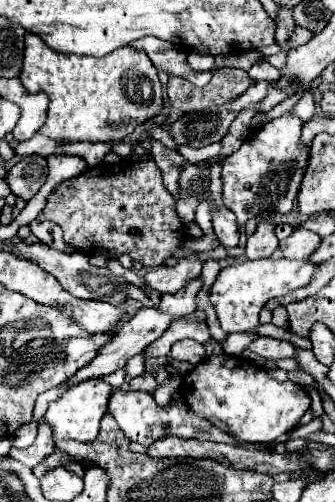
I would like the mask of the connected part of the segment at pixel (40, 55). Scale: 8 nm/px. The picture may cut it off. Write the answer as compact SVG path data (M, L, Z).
M26 33L20 81L26 91L46 93L50 97L48 121L38 133L60 145L76 141L122 141L138 123L152 119L162 109L162 85L156 67L144 51L128 45L106 57L64 55L48 49L38 35Z

